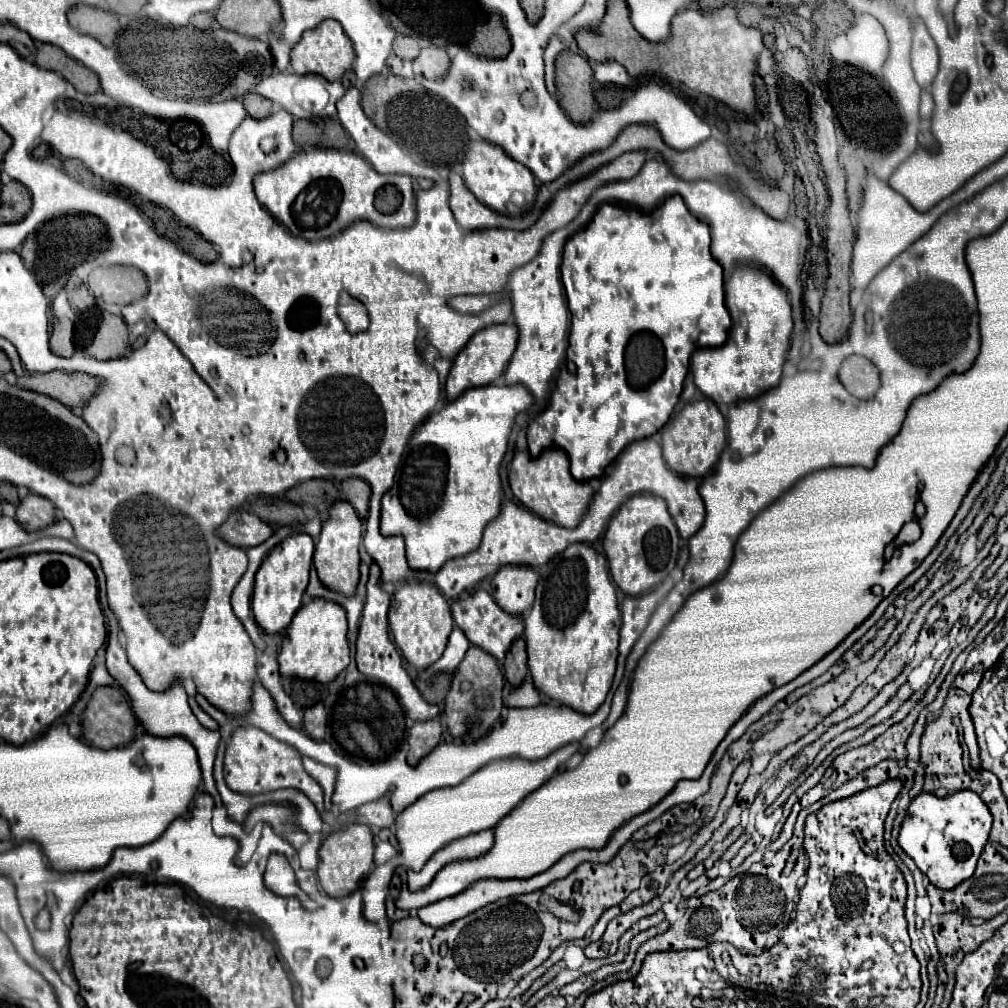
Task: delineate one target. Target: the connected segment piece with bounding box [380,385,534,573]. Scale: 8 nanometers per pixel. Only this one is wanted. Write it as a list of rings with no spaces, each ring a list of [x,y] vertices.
[[[486,385],[462,393],[456,401],[446,403],[440,411],[432,413],[412,435],[392,489],[382,497],[380,533],[384,537],[402,535],[406,543],[406,559],[410,569],[436,573],[448,559],[462,557],[478,549],[484,527],[500,513],[502,485],[500,463],[508,449],[510,429],[520,411],[526,411],[534,397],[522,385]]]

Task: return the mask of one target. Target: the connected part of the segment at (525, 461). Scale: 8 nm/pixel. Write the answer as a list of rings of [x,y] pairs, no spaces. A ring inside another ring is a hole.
[[[548,449],[536,459],[528,453],[518,451],[508,467],[508,479],[510,489],[522,507],[530,509],[544,521],[552,521],[560,527],[576,527],[582,521],[594,493],[586,481],[576,481],[570,475],[568,457],[560,449]]]

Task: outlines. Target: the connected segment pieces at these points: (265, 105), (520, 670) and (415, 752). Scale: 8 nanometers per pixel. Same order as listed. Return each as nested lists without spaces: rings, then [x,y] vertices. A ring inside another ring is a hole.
[[[248,93],[248,95],[244,95],[244,105],[246,105],[248,115],[254,117],[254,119],[264,119],[264,117],[268,117],[268,115],[272,113],[272,107],[274,107],[272,101],[264,99],[264,97],[258,95],[258,93]]]
[[[524,639],[514,641],[514,645],[510,647],[510,651],[506,655],[506,661],[504,661],[504,673],[506,673],[506,681],[512,687],[520,687],[524,683],[524,677],[528,675]]]
[[[438,719],[432,721],[418,721],[412,725],[408,743],[410,743],[410,753],[408,753],[408,763],[414,767],[418,765],[420,759],[424,759],[442,739],[442,729]]]

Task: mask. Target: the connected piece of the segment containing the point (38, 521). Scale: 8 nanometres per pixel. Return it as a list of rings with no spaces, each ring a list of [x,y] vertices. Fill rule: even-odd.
[[[28,493],[16,509],[16,519],[26,531],[40,531],[56,521],[56,507],[46,497]]]

